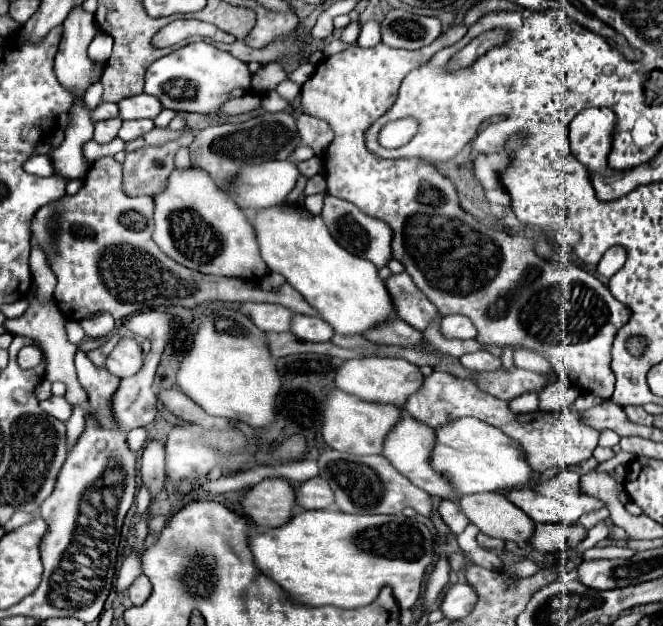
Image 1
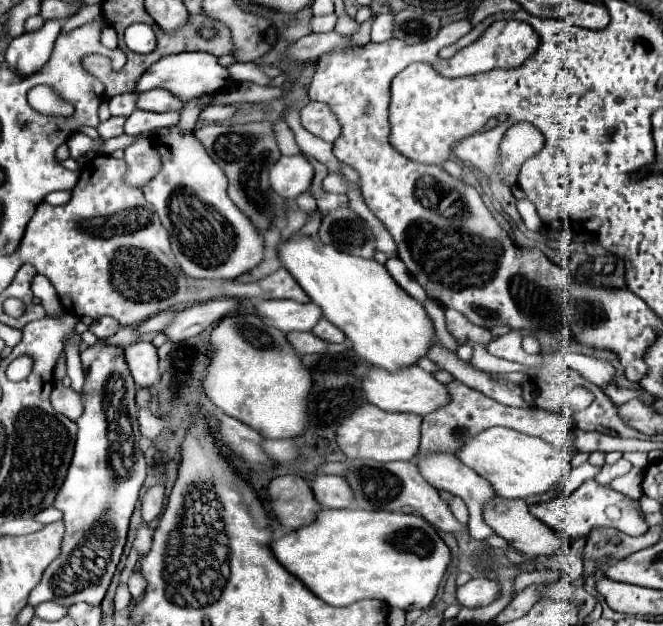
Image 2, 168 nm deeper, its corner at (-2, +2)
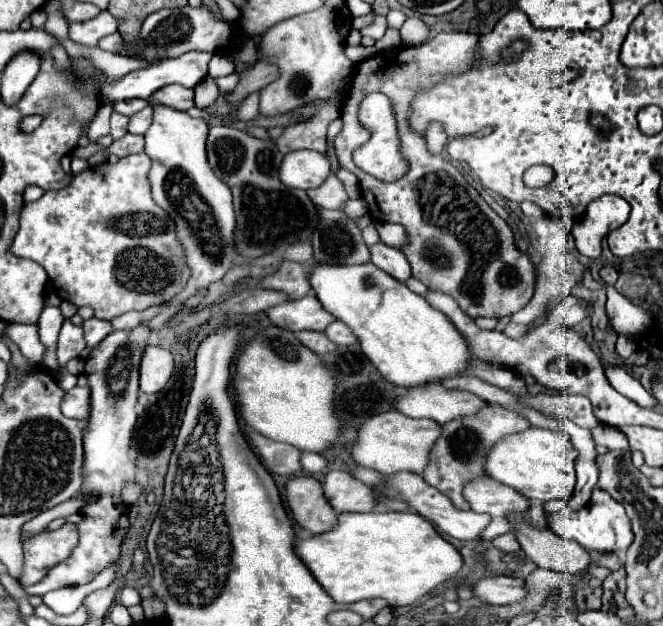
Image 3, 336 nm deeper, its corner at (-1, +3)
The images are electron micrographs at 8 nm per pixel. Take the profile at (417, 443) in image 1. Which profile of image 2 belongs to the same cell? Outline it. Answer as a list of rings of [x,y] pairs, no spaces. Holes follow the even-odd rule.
[[[432,453],[432,455],[418,455],[418,469],[420,469],[420,473],[424,475],[424,479],[430,483],[430,485],[434,485],[436,489],[444,489],[444,491],[450,491],[452,495],[456,495],[456,497],[460,497],[464,503],[466,503],[466,507],[468,507],[468,511],[470,511],[470,525],[468,525],[468,531],[470,531],[470,535],[474,537],[474,539],[488,539],[490,535],[494,535],[494,531],[486,525],[486,521],[484,521],[484,507],[496,497],[496,493],[494,493],[494,489],[492,489],[492,485],[484,479],[484,477],[480,477],[474,469],[470,469],[470,467],[466,467],[460,459],[456,459],[454,455],[446,455],[446,453]]]

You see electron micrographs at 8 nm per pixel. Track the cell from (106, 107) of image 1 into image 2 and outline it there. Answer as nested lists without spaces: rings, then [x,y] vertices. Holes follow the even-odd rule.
[[[122,93],[122,95],[112,97],[108,101],[110,103],[110,113],[112,115],[122,115],[122,117],[132,115],[132,111],[136,109],[136,97],[138,97],[138,93]]]

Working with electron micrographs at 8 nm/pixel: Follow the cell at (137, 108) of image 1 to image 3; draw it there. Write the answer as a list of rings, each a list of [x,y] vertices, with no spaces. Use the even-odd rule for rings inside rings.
[[[165,86],[149,96],[149,104],[163,104],[173,110],[189,110],[193,106],[193,90],[183,86]]]

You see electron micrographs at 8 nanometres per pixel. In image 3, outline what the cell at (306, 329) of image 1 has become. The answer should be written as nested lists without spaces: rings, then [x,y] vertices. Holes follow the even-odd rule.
[[[335,320],[333,324],[327,326],[325,336],[327,336],[331,342],[335,342],[337,346],[349,346],[349,344],[355,344],[355,342],[357,342],[355,334],[353,334],[343,322],[339,322],[339,320]]]

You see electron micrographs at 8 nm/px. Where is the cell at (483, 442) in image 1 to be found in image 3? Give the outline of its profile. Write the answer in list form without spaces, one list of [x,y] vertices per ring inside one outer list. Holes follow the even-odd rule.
[[[531,426],[529,430],[509,434],[495,442],[485,456],[485,472],[487,476],[515,488],[529,500],[569,500],[575,486],[575,456],[577,450],[573,448],[571,438],[565,432]]]

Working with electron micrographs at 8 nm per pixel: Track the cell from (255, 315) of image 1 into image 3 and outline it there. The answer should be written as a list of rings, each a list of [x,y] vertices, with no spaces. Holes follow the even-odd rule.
[[[305,296],[301,300],[285,300],[267,310],[269,320],[285,330],[325,330],[335,318],[321,306],[315,296]],[[285,322],[285,324],[277,324]]]

